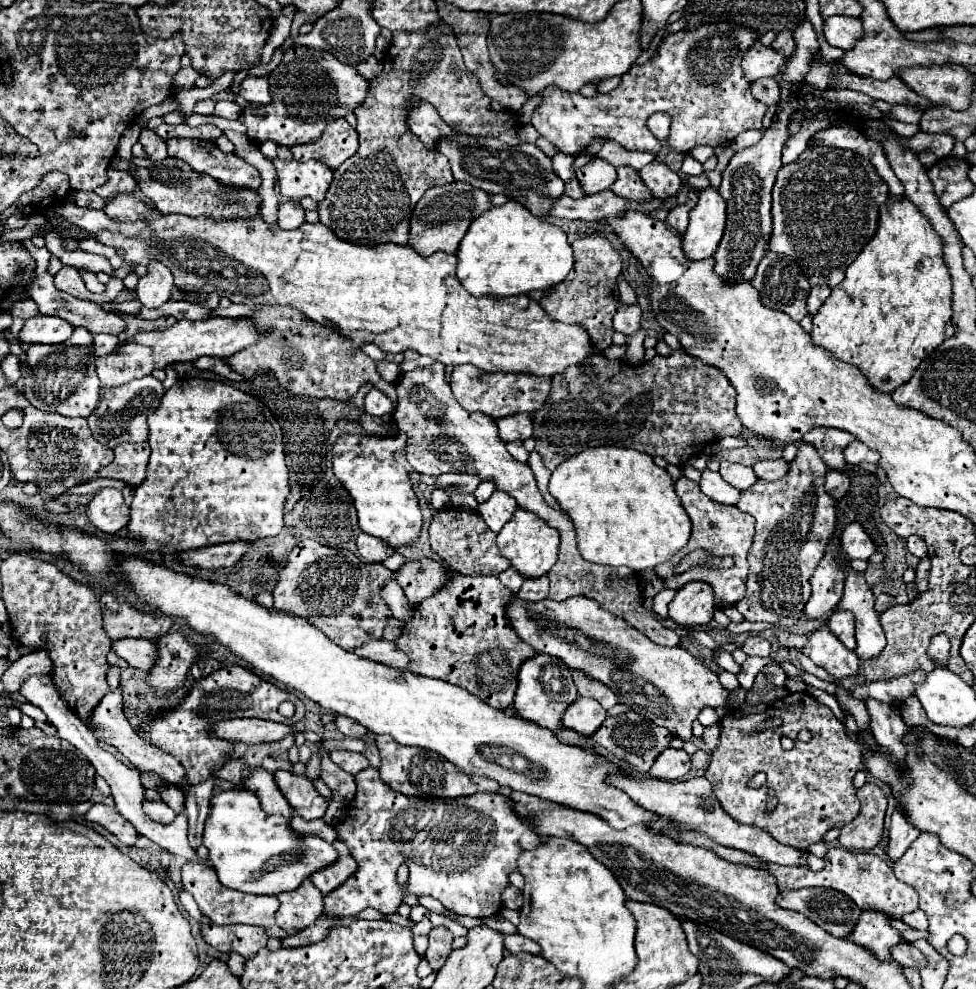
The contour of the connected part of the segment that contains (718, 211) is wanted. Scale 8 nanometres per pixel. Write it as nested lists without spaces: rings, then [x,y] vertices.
[[[707,187],[689,213],[689,227],[683,235],[683,253],[691,261],[713,257],[725,229],[725,201],[717,189]]]

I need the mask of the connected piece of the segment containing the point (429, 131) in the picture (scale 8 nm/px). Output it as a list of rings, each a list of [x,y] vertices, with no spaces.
[[[421,101],[413,107],[413,111],[409,113],[409,129],[425,143],[427,149],[437,151],[437,141],[441,141],[441,137],[451,137],[453,129],[441,121],[439,113],[433,109],[433,105]]]

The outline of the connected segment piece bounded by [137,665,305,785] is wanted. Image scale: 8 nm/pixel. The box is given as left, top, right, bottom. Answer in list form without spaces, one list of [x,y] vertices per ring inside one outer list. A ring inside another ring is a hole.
[[[229,665],[209,673],[207,677],[193,681],[191,691],[183,697],[183,701],[175,709],[149,713],[137,733],[141,735],[143,741],[153,743],[155,747],[169,753],[171,757],[177,757],[177,761],[181,761],[181,765],[185,767],[185,781],[195,785],[209,779],[215,771],[219,771],[229,761],[229,753],[233,751],[235,743],[213,735],[213,725],[219,721],[237,719],[237,717],[259,717],[259,719],[271,719],[281,723],[299,723],[305,717],[305,705],[293,693],[263,681],[255,673],[239,665]],[[283,701],[291,701],[295,705],[293,717],[283,717],[277,711],[277,707]]]

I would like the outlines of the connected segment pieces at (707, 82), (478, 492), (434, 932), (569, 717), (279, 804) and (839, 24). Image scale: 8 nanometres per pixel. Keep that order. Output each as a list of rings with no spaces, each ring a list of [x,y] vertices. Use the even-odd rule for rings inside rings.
[[[717,25],[717,27],[699,27],[695,31],[679,31],[673,35],[667,35],[665,41],[659,45],[659,55],[643,65],[633,65],[625,75],[617,89],[597,95],[597,97],[583,97],[581,93],[567,93],[553,85],[549,85],[541,93],[541,105],[533,111],[533,127],[549,139],[553,145],[559,147],[559,151],[567,155],[575,155],[583,151],[591,139],[613,139],[621,147],[629,151],[651,151],[659,153],[663,145],[669,145],[671,149],[679,153],[687,153],[697,145],[729,145],[739,133],[749,129],[761,129],[761,119],[767,113],[767,105],[761,105],[749,89],[749,81],[745,81],[745,75],[741,71],[741,51],[751,47],[751,43],[757,39],[757,35],[743,27],[733,25]],[[663,111],[671,117],[671,129],[669,137],[665,141],[657,139],[649,127],[647,119]]]
[[[481,481],[481,483],[479,483],[479,489],[475,489],[475,491],[473,491],[473,495],[475,495],[477,503],[483,503],[483,501],[487,501],[487,499],[491,497],[491,493],[493,493],[493,491],[495,491],[493,481]]]
[[[433,927],[429,933],[429,947],[427,947],[427,961],[429,965],[439,971],[447,959],[447,955],[451,953],[451,943],[453,943],[453,935],[447,927]]]
[[[577,697],[569,709],[563,713],[563,725],[581,733],[581,735],[591,735],[599,725],[603,723],[607,711],[595,701],[587,697]]]
[[[255,769],[249,773],[245,787],[259,797],[265,813],[281,813],[287,821],[291,821],[293,807],[287,803],[287,799],[279,791],[279,787],[273,779],[273,773],[269,773],[265,769]]]
[[[835,15],[823,23],[823,35],[833,47],[853,49],[853,45],[861,39],[861,33],[863,33],[863,25],[859,17]]]

